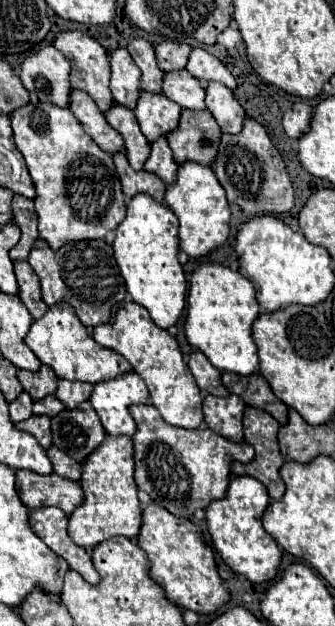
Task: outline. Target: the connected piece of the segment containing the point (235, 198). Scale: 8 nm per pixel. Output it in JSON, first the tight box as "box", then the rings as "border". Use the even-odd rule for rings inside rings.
{"box":[211,118,295,218],"border":[[[245,118],[241,134],[223,134],[219,144],[219,156],[211,168],[221,186],[225,188],[227,200],[231,204],[237,204],[247,218],[263,214],[281,216],[283,212],[289,212],[295,204],[295,190],[281,154],[271,144],[271,138],[267,136],[265,128],[251,118]]]}

